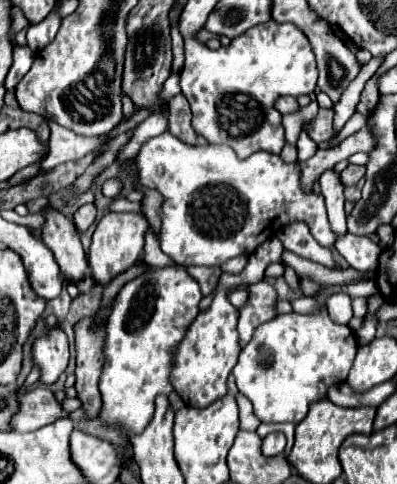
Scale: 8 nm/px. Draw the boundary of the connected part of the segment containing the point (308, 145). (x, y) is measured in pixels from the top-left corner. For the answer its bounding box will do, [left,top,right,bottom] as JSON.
[296,128,318,160]

